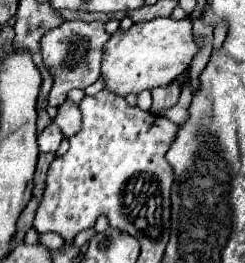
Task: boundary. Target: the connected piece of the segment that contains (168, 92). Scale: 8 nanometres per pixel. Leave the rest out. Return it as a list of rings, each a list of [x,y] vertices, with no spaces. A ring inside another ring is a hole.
[[[175,80],[175,82],[167,84],[167,86],[153,88],[151,94],[153,94],[151,112],[153,114],[161,114],[165,108],[171,108],[179,100],[179,96],[181,96],[181,84]]]

